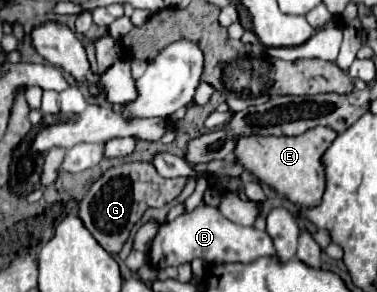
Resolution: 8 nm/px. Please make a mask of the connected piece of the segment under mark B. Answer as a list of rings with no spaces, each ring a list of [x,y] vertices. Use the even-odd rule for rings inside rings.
[[[199,204],[193,212],[185,212],[177,216],[173,222],[165,222],[159,226],[151,246],[149,246],[149,266],[155,270],[163,270],[167,266],[181,266],[195,258],[203,258],[209,264],[225,264],[225,262],[241,262],[249,264],[261,256],[273,256],[275,248],[267,232],[259,232],[253,226],[239,226],[227,220],[217,208]]]

